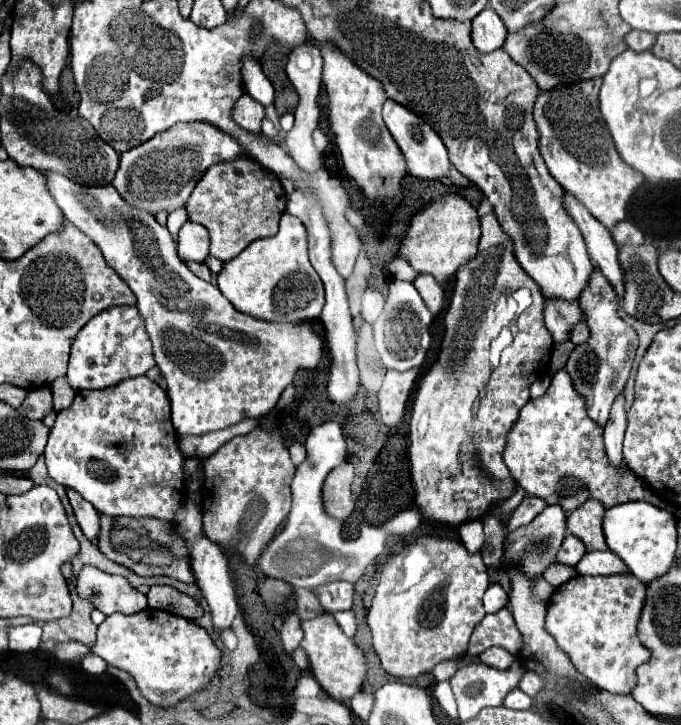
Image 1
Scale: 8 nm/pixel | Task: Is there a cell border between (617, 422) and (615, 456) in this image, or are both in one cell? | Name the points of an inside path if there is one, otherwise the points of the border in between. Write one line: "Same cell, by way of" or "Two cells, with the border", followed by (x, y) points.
Same cell, by way of (612, 439)

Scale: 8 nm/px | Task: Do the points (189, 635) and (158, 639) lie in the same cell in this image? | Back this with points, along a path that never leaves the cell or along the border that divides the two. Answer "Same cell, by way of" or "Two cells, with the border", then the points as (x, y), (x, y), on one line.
Same cell, by way of (175, 642)

